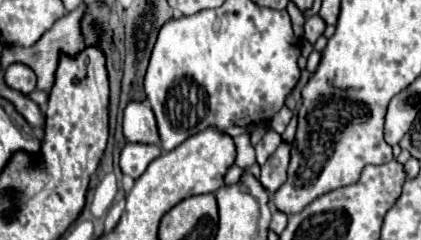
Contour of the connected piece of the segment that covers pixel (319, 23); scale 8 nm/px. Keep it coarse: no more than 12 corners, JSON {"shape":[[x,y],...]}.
{"shape":[[320,16],[306,18],[304,36],[316,42],[326,24]]}

